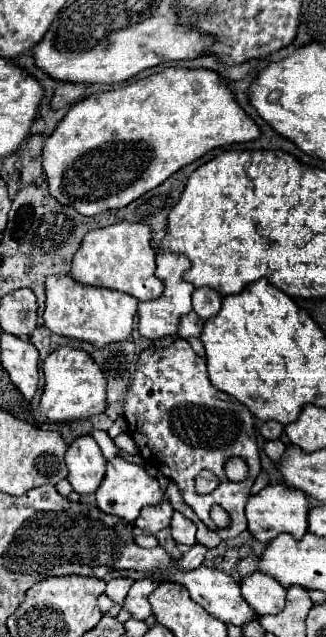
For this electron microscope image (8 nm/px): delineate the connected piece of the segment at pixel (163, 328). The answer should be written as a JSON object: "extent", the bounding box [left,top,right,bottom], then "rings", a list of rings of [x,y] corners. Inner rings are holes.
{"extent":[139,252,195,340],"rings":[[[157,252],[157,276],[163,280],[165,290],[155,300],[139,302],[139,330],[145,338],[157,340],[157,338],[163,338],[163,336],[177,336],[179,318],[193,310],[191,294],[193,294],[195,286],[191,286],[191,282],[185,280],[187,270],[189,270],[189,258],[185,254]]]}

